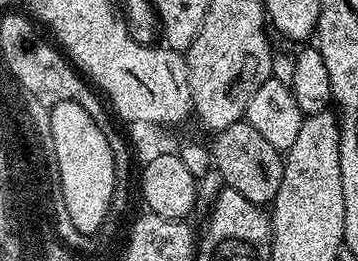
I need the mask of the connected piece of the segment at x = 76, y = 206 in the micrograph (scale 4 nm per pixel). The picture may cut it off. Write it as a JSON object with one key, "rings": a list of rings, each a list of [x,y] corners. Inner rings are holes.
{"rings":[[[76,103],[50,105],[53,151],[60,174],[62,209],[67,212],[81,235],[94,237],[107,212],[111,210],[114,194],[115,168],[113,150],[109,150],[107,133],[89,118],[89,113]]]}

